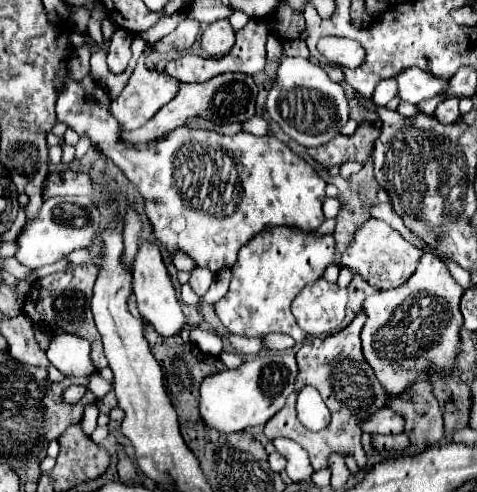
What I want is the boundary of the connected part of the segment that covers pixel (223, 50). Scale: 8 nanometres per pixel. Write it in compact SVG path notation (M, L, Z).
M215 20L209 24L201 34L201 46L213 58L227 54L235 46L235 30L229 20Z

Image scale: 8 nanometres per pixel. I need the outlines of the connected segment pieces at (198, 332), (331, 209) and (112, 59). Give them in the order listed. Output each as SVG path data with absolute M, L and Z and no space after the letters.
M196 328L190 334L190 341L197 344L204 354L219 356L223 352L223 338L217 332Z
M327 198L323 202L323 214L325 218L337 218L341 212L341 202L337 198Z
M117 28L113 38L109 40L107 66L113 74L121 74L127 68L127 62L131 58L131 42L133 42L133 34L123 28Z

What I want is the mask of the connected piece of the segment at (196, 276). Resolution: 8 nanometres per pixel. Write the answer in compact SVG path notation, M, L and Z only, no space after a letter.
M195 268L195 270L191 272L189 284L191 284L191 288L193 288L199 296L203 296L203 294L209 290L213 278L215 278L215 274L213 274L211 270L207 270L207 268Z

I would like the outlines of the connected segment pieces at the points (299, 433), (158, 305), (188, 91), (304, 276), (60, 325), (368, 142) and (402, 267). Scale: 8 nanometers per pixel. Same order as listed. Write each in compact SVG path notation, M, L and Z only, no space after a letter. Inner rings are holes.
M359 312L357 318L341 332L331 334L327 338L313 338L311 342L307 342L299 348L299 352L295 354L297 366L299 366L299 372L295 378L295 386L297 386L295 394L289 394L283 410L279 410L265 426L265 436L269 440L273 440L277 436L285 436L285 438L295 440L301 448L305 448L313 470L327 468L327 456L335 454L335 452L339 452L339 454L351 452L355 456L359 468L363 468L367 462L363 448L359 448L359 436L361 436L359 422L365 420L375 410L383 408L387 392L379 384L379 380L375 378L375 374L367 366L367 362L363 362L363 354L361 354L361 346L359 346L359 330L363 328L363 322L365 322L365 314ZM305 384L311 384L319 390L319 394L323 396L323 402L327 404L327 408L331 412L331 422L321 432L311 432L297 420L295 398L297 398L299 386L305 386Z
M141 242L139 244L139 250L137 250L137 256L135 256L135 262L133 262L133 292L137 296L137 306L139 306L141 316L147 322L151 322L153 328L159 334L173 336L187 324L187 320L181 312L177 294L175 294L175 286L171 282L171 276L169 276L165 264L163 264L161 252L151 242Z
M219 74L207 82L193 82L193 84L183 84L179 88L179 94L165 104L145 126L131 130L131 132L123 132L123 140L125 142L149 142L155 138L161 138L163 134L167 134L169 130L175 130L179 126L185 126L187 118L191 116L201 116L211 120L213 124L231 124L231 122L239 122L245 118L251 118L255 114L255 98L257 98L257 84L251 76L247 74Z
M285 228L265 230L239 250L239 258L231 268L233 280L229 292L215 304L215 314L231 334L263 338L271 332L281 332L295 338L295 342L303 342L305 332L299 330L289 308L305 284L321 278L327 264L333 264L331 236L313 238L307 232Z
M93 264L69 266L67 272L45 276L45 278L37 280L31 286L23 310L25 310L27 318L31 318L33 322L45 324L55 334L69 332L69 334L77 334L77 336L89 340L91 342L93 364L97 366L97 370L101 370L101 368L107 366L107 360L103 356L103 344L101 344L99 332L97 332L97 328L93 324L93 314L91 314L91 308L89 308L89 300L91 300L95 278L97 278L97 266L93 266Z
M361 124L353 136L337 134L331 142L319 148L309 148L307 154L325 170L329 170L331 166L339 166L345 160L365 162L371 156L373 144L379 138L379 134L381 128L375 128L373 124Z
M371 218L363 224L363 228L357 230L353 244L343 254L343 264L353 272L361 274L371 286L379 290L391 290L395 286L401 286L415 272L421 254L423 252L409 244L397 230L393 230L381 220Z

